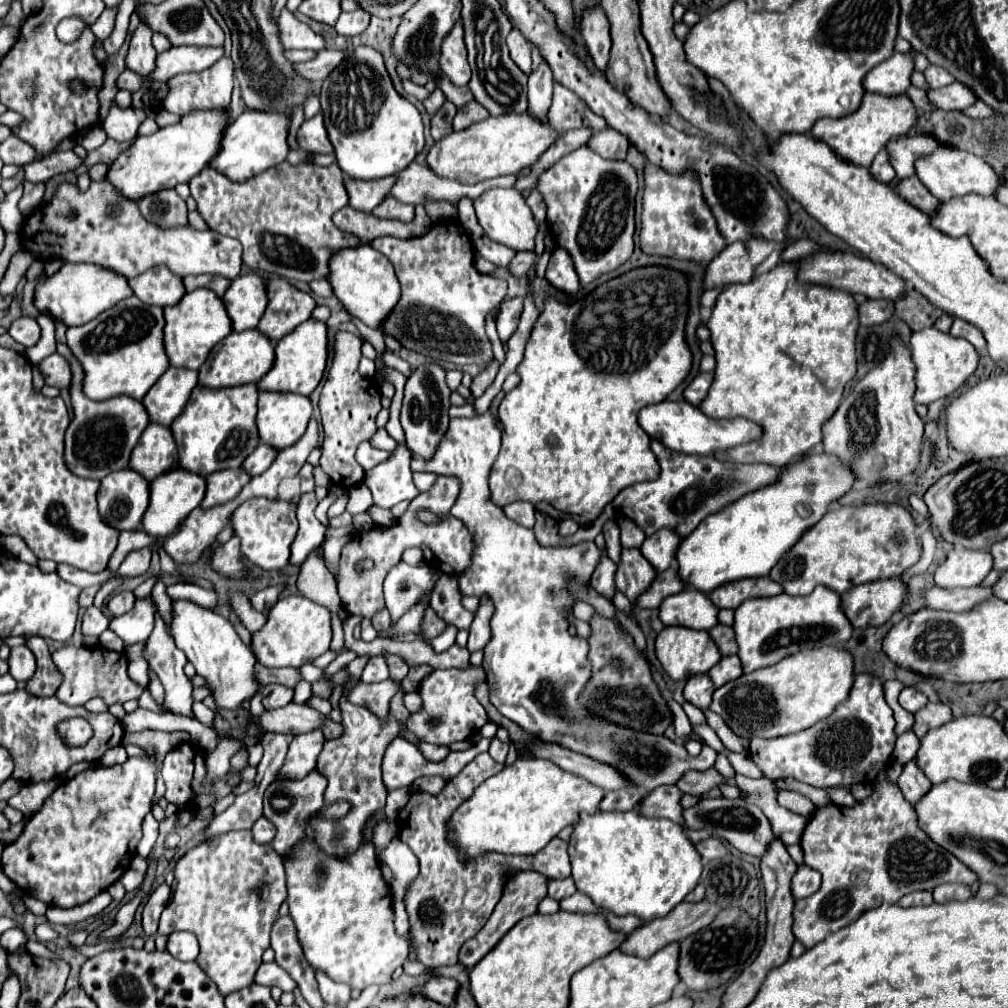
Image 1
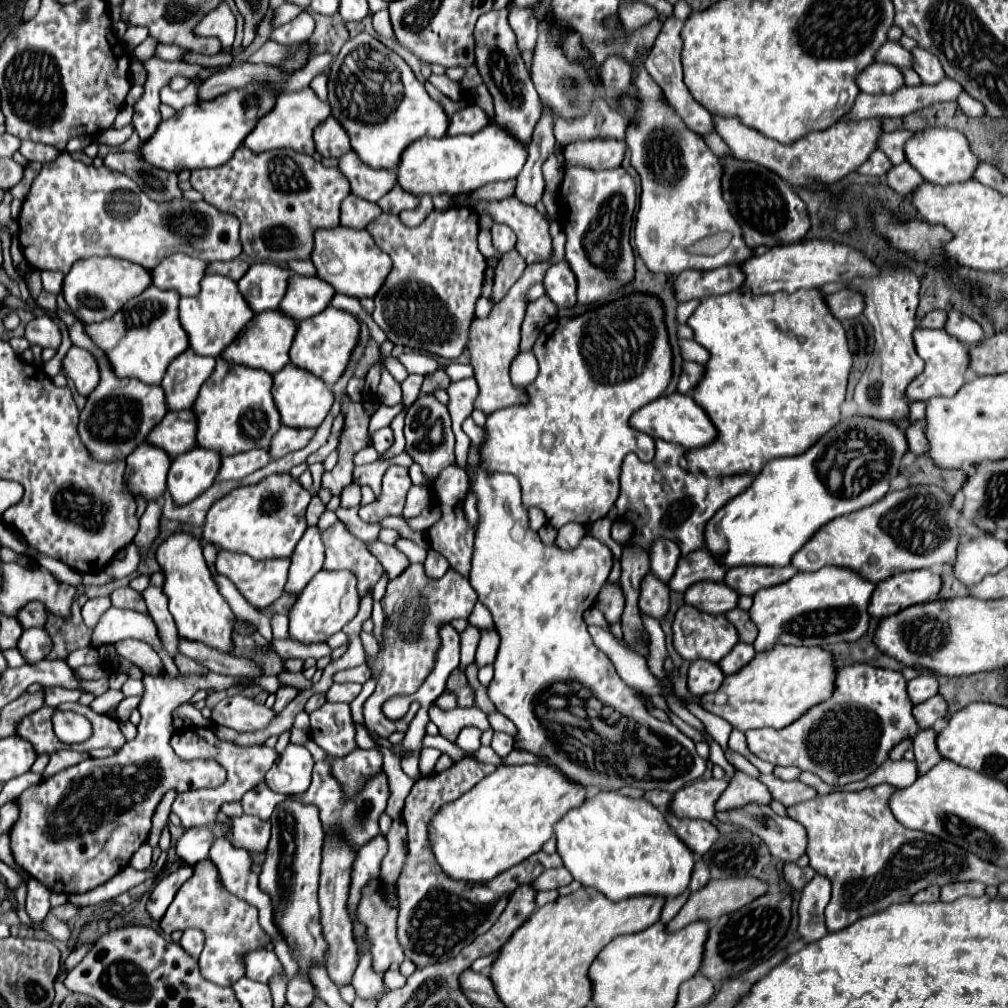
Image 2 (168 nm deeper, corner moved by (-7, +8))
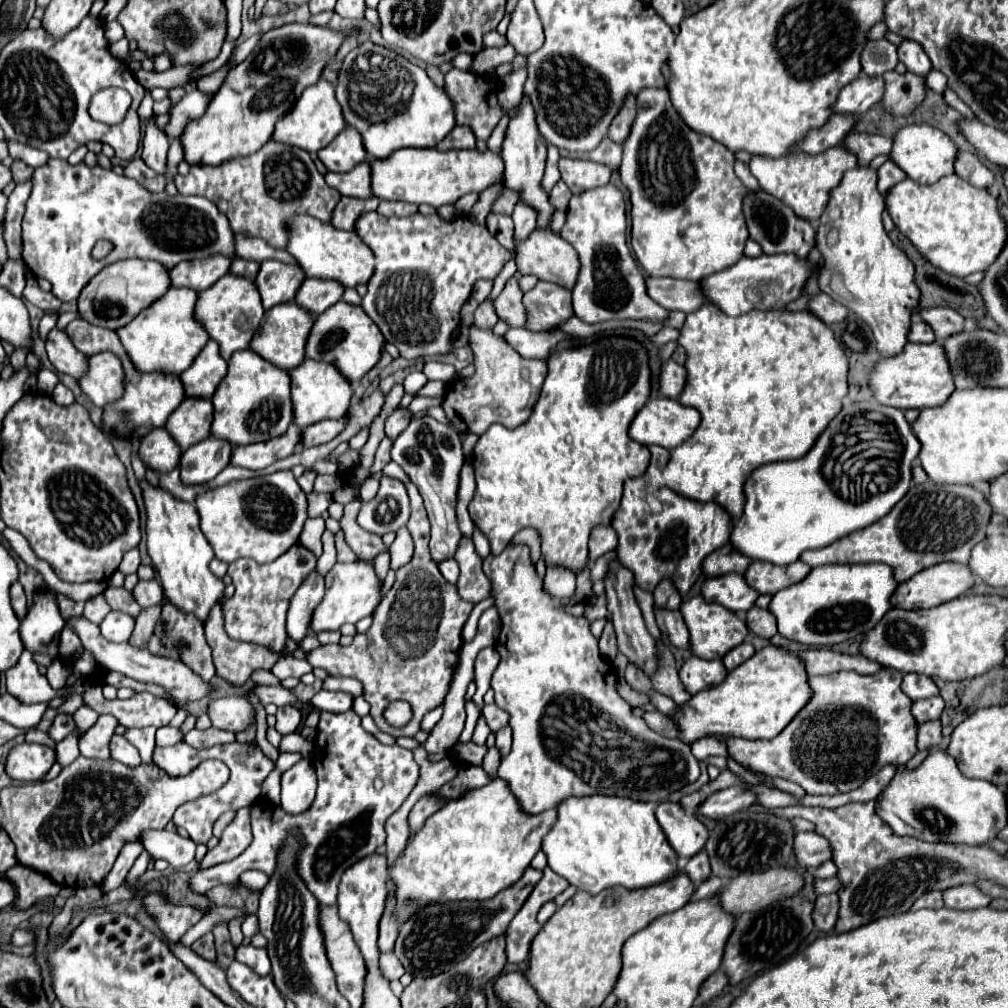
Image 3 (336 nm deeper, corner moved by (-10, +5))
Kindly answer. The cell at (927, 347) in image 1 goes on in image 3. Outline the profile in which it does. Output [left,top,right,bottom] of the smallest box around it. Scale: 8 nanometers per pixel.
[870,342,954,410]

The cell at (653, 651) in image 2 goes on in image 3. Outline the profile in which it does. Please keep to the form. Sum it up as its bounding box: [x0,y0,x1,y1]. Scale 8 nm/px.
[698,786,756,820]

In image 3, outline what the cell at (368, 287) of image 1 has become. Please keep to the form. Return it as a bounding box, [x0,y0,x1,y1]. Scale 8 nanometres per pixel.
[288,216,374,288]

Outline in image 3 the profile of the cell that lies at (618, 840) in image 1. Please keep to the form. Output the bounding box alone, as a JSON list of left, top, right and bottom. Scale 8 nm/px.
[542,796,680,894]

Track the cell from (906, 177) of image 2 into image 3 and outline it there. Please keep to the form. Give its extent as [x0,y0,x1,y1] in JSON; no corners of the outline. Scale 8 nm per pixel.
[878,160,906,194]

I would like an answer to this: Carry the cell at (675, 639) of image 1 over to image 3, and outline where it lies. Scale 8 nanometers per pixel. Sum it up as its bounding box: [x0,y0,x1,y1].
[680,596,748,660]

